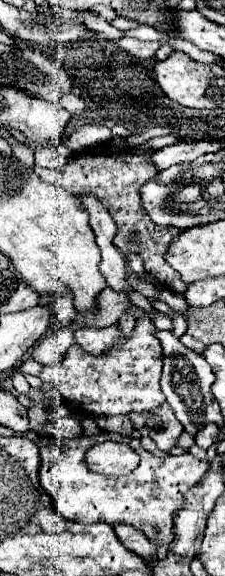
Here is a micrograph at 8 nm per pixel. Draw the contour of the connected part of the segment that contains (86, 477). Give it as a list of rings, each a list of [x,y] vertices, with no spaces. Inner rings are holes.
[[[23,432],[21,436],[33,440],[41,450],[41,486],[53,496],[53,506],[57,512],[81,524],[105,522],[105,524],[129,524],[141,530],[155,546],[169,546],[173,542],[173,514],[183,504],[183,494],[193,488],[209,470],[207,462],[197,460],[191,454],[157,458],[143,450],[139,440],[131,438],[133,450],[141,456],[141,464],[129,476],[105,478],[87,470],[85,452],[97,442],[105,440],[105,434],[97,436],[77,436],[71,440],[57,436],[37,436],[33,432]]]

